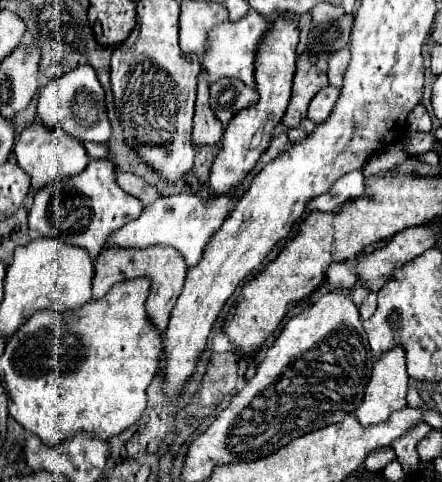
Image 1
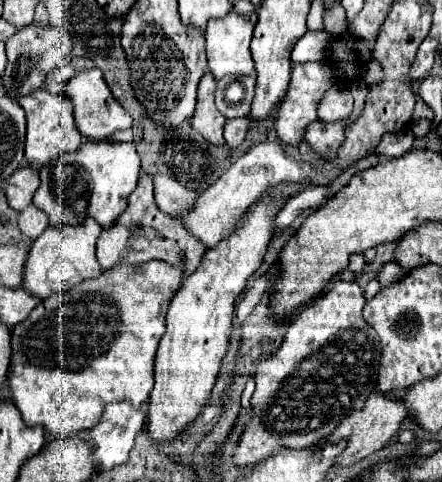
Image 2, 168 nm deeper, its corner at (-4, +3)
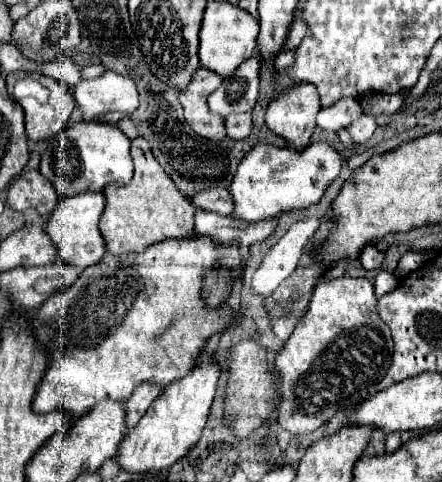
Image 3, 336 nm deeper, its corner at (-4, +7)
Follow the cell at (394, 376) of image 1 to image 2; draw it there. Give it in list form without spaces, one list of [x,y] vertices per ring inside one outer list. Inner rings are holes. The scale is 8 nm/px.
[[[373,390],[371,396],[369,396],[369,400],[365,402],[365,406],[363,406],[361,410],[355,410],[351,416],[347,416],[347,418],[339,424],[339,428],[327,438],[329,442],[339,442],[341,438],[347,440],[347,448],[345,448],[345,452],[337,458],[337,464],[349,466],[349,464],[353,464],[353,462],[357,462],[357,460],[361,460],[361,458],[373,454],[375,450],[383,448],[383,446],[399,432],[401,424],[403,424],[409,416],[411,416],[411,414],[409,414],[409,410],[405,408],[405,404],[403,404],[401,400],[397,400],[397,398],[387,398],[387,394],[381,394],[379,390]]]

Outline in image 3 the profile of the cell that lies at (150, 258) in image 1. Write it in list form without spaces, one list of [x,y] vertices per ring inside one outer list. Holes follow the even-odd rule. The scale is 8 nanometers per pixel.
[[[143,136],[131,140],[131,156],[135,166],[133,180],[129,184],[109,184],[109,188],[105,188],[107,204],[101,214],[99,228],[105,238],[107,250],[113,254],[143,252],[147,246],[163,242],[167,238],[193,238],[195,208],[157,164]]]

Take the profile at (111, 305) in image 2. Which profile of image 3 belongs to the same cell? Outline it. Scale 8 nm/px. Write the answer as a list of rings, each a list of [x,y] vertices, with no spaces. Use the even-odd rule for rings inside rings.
[[[211,236],[171,238],[161,244],[151,244],[145,252],[133,252],[129,256],[113,256],[107,252],[99,264],[85,268],[71,288],[51,296],[33,318],[37,340],[41,340],[53,356],[35,392],[33,410],[37,414],[65,410],[77,418],[89,412],[99,400],[129,400],[133,388],[143,382],[167,386],[185,376],[197,364],[207,340],[235,326],[239,320],[239,312],[227,302],[211,308],[203,298],[205,272],[213,268],[229,270],[233,284],[241,282],[245,262],[239,256],[239,246],[215,242]]]

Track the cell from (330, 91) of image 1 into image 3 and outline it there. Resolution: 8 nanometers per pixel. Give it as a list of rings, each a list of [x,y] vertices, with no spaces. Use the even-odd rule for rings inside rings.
[[[343,98],[343,100],[335,102],[333,106],[323,108],[317,114],[317,126],[321,130],[337,132],[337,130],[353,124],[353,120],[357,120],[357,116],[361,116],[361,114],[363,114],[363,108],[355,98]]]

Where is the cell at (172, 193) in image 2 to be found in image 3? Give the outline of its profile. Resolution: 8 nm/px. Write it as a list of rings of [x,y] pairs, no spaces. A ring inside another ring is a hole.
[[[213,188],[213,190],[203,190],[195,194],[193,204],[197,208],[203,208],[207,212],[217,212],[217,214],[233,214],[233,196],[229,196],[227,188]]]

